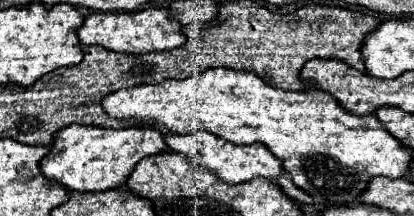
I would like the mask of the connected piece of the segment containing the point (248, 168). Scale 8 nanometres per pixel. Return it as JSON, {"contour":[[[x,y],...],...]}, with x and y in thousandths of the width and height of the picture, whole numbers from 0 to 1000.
{"contour":[[[495,602],[461,611],[457,630],[442,630],[442,620],[437,620],[437,630],[432,630],[432,620],[399,630],[399,667],[408,676],[408,694],[452,722],[466,759],[486,769],[490,787],[514,796],[519,815],[529,815],[534,833],[543,833],[543,843],[553,843],[553,852],[582,852],[582,843],[611,833],[611,824],[621,824],[621,815],[664,833],[664,824],[684,796],[679,750],[674,750],[635,667],[572,676],[572,667],[558,667],[558,657],[529,639],[529,630],[510,620],[510,611],[495,611]]]}

